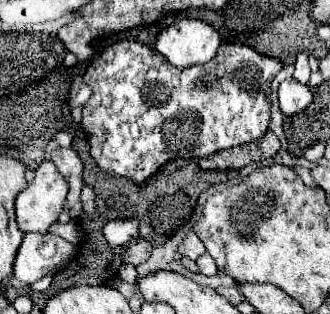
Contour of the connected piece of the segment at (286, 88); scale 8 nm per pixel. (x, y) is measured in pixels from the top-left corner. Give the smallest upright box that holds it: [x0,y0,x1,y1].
[278,77,312,115]

